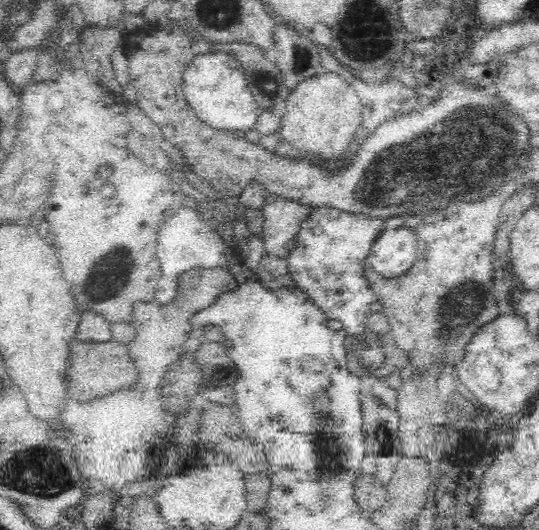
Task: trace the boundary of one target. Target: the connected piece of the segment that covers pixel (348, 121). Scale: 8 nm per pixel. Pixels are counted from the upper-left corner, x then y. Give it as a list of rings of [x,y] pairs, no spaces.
[[[317,74],[301,82],[295,89],[288,91],[285,112],[281,114],[279,134],[283,141],[289,142],[292,150],[298,150],[298,156],[315,161],[317,164],[331,164],[331,160],[348,162],[353,153],[353,136],[362,123],[362,102],[353,87],[349,86],[337,74]]]

